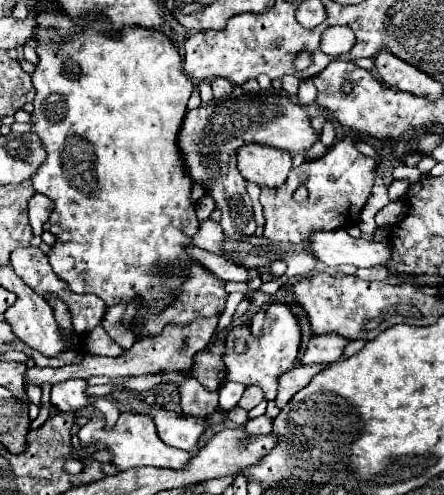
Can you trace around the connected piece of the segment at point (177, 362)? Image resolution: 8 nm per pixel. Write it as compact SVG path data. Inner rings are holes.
M215 315L215 319L195 319L195 323L189 323L187 327L175 327L175 325L167 325L163 329L161 335L155 337L143 337L139 339L123 357L95 357L95 355L85 355L81 363L77 365L65 365L59 369L39 369L39 367L31 367L27 369L27 379L41 385L45 381L49 383L61 383L67 379L89 379L91 375L107 375L111 379L115 377L135 377L135 375L149 375L149 373L165 373L165 371L183 371L189 369L193 363L193 357L197 351L205 349L213 337L213 333L217 328L219 315Z

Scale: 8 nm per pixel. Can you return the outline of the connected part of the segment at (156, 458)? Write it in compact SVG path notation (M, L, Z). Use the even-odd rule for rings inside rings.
M123 411L115 423L115 427L105 427L105 417L95 415L89 419L87 425L83 425L77 433L81 447L89 447L91 443L95 445L105 445L105 449L111 453L111 463L119 467L117 471L125 471L131 467L169 467L169 469L181 469L187 465L191 459L191 453L173 449L165 445L155 429L155 423L149 415L137 415L137 411Z

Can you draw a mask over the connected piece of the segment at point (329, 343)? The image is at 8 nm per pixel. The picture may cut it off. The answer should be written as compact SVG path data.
M313 335L301 363L333 363L343 355L347 343L349 339L343 339L341 335Z

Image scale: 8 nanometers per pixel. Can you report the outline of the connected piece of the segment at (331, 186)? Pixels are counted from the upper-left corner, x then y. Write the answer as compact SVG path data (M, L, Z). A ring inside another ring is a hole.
M343 137L337 143L333 143L323 157L315 161L305 161L303 165L293 167L289 171L287 181L279 189L261 187L259 203L263 205L263 213L265 213L265 237L267 239L301 243L303 239L307 239L311 231L347 229L359 221L359 213L374 184L378 161L373 157L365 157L357 149L355 141L357 137ZM301 173L309 175L305 183L309 191L309 199L303 203L297 203L293 201L293 193L301 185L299 181Z

